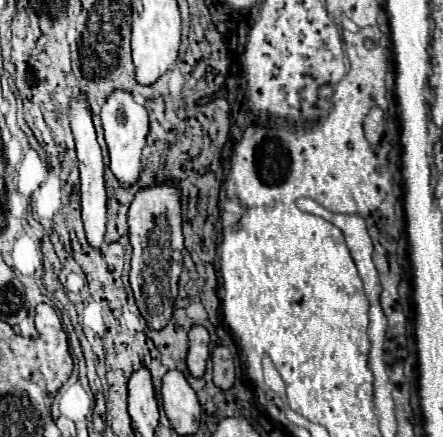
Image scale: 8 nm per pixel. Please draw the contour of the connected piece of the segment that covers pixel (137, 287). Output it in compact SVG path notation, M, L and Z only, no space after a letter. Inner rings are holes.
M169 180L163 184L151 184L141 188L127 212L129 242L133 246L131 256L131 288L137 308L147 320L147 326L161 330L173 316L173 302L177 298L177 280L183 268L183 234L181 234L181 192L179 182Z

